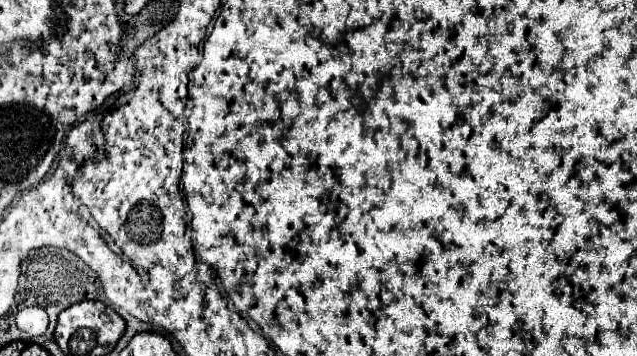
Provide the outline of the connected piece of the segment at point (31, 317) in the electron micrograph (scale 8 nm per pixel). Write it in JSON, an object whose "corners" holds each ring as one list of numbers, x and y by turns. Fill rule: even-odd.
{"corners":[[39,306,23,308,21,312,17,312,17,328,23,330,25,334,29,334,31,338,43,336,47,330,47,324,49,324,47,312]]}

